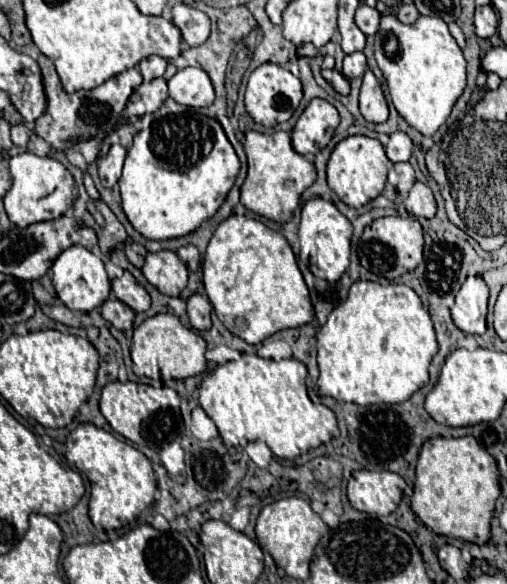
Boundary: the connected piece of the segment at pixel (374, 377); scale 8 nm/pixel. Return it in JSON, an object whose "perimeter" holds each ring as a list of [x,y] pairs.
{"perimeter":[[[354,282],[348,298],[332,310],[316,339],[318,394],[362,406],[408,400],[428,382],[428,366],[438,352],[430,314],[406,284]]]}

